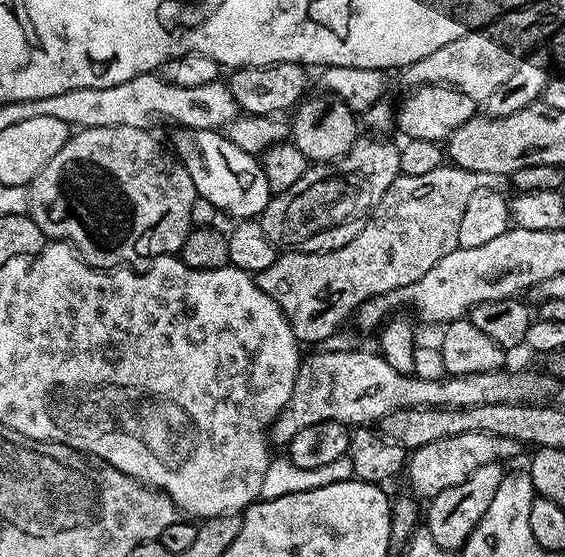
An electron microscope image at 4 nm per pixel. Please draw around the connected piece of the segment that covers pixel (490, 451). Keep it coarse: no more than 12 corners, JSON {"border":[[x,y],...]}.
{"border":[[490,433],[451,435],[408,454],[403,473],[432,499],[506,463],[521,442]]}

